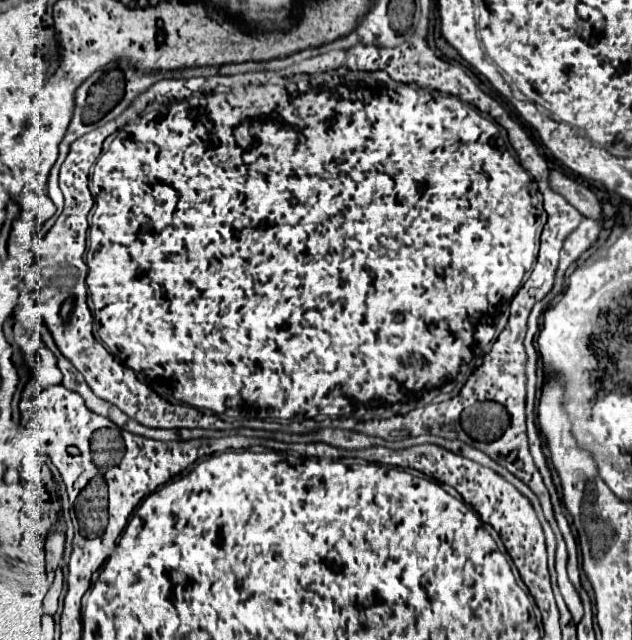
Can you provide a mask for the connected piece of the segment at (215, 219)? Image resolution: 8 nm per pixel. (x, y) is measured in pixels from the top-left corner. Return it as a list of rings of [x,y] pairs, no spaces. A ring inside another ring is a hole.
[[[419,24],[419,26],[417,26],[417,30],[415,30],[415,32],[413,32],[413,36],[411,36],[411,38],[409,38],[409,40],[407,40],[407,42],[405,42],[405,44],[403,44],[403,46],[397,46],[397,48],[387,48],[387,50],[385,50],[385,60],[383,60],[383,62],[381,62],[381,68],[385,68],[385,70],[387,70],[387,72],[383,72],[383,70],[377,70],[377,72],[349,72],[349,70],[347,70],[347,68],[339,68],[339,66],[333,66],[333,64],[327,64],[327,54],[325,54],[325,56],[317,56],[317,58],[311,58],[311,60],[307,60],[307,74],[299,74],[299,64],[295,64],[295,66],[291,66],[291,68],[285,68],[285,70],[283,70],[283,78],[281,78],[281,80],[283,80],[283,84],[281,84],[281,82],[279,82],[279,78],[277,78],[277,74],[275,74],[275,72],[273,72],[273,78],[269,78],[269,76],[267,76],[267,82],[227,82],[227,78],[223,78],[223,82],[187,82],[187,80],[161,80],[161,82],[157,82],[157,84],[155,84],[155,86],[151,86],[151,88],[149,88],[149,90],[147,90],[147,92],[143,92],[143,94],[141,94],[141,96],[139,96],[139,98],[135,98],[135,102],[133,102],[133,104],[131,104],[131,106],[129,106],[129,108],[127,108],[127,110],[125,110],[125,112],[123,112],[123,114],[121,114],[121,116],[119,116],[119,118],[115,118],[115,120],[113,120],[113,122],[111,122],[111,124],[107,124],[107,126],[101,126],[101,128],[97,128],[97,129],[96,129],[96,130],[93,130],[93,131],[91,131],[91,134],[87,134],[87,136],[81,136],[81,138],[77,138],[77,140],[75,140],[75,142],[73,142],[73,144],[71,144],[71,152],[69,152],[69,156],[67,156],[67,158],[65,158],[65,162],[63,162],[63,166],[61,166],[61,174],[59,174],[59,188],[61,188],[61,192],[63,192],[63,196],[65,196],[65,198],[67,198],[67,200],[69,200],[69,202],[65,202],[65,208],[63,208],[63,214],[61,214],[61,216],[59,216],[59,218],[57,218],[57,222],[55,222],[55,226],[53,226],[53,228],[51,228],[51,230],[49,230],[49,232],[47,232],[47,234],[45,234],[45,236],[44,236],[44,237],[42,237],[42,238],[41,238],[41,237],[40,237],[40,238],[33,238],[33,240],[31,240],[31,252],[33,252],[33,254],[35,254],[35,258],[37,258],[37,260],[35,260],[35,264],[37,264],[37,266],[39,266],[39,274],[37,274],[37,270],[35,270],[35,274],[27,274],[27,276],[25,276],[25,278],[23,278],[23,282],[21,282],[21,284],[19,284],[19,294],[21,294],[21,293],[35,293],[35,300],[37,300],[37,304],[39,304],[39,308],[41,308],[41,316],[43,316],[43,320],[45,320],[45,324],[47,324],[47,328],[49,328],[49,332],[51,332],[51,336],[53,336],[53,340],[55,340],[55,344],[57,344],[57,348],[59,348],[59,350],[61,350],[61,352],[63,352],[63,354],[65,354],[65,356],[67,356],[67,358],[69,358],[69,360],[71,360],[71,364],[73,364],[73,366],[75,366],[75,368],[77,368],[77,370],[79,370],[79,372],[81,372],[81,374],[83,374],[83,378],[85,378],[85,382],[87,382],[87,384],[89,384],[89,388],[91,388],[91,390],[93,390],[93,392],[95,392],[95,394],[97,394],[97,396],[99,396],[99,398],[103,398],[103,400],[107,400],[107,402],[111,402],[111,404],[115,404],[115,406],[117,406],[117,408],[121,408],[121,410],[123,410],[123,412],[125,412],[125,414],[127,414],[127,416],[131,416],[131,418],[135,418],[135,420],[137,420],[137,422],[139,422],[139,424],[145,424],[145,426],[151,426],[151,428],[229,428],[229,426],[231,426],[231,422],[229,422],[229,418],[233,418],[233,422],[235,422],[235,420],[237,420],[237,426],[249,426],[249,428],[265,428],[265,430],[283,430],[283,432],[301,432],[301,434],[303,434],[303,432],[311,432],[311,430],[317,430],[317,428],[321,428],[321,426],[323,426],[323,428],[327,428],[327,426],[333,426],[333,428],[345,428],[345,430],[355,430],[355,432],[363,432],[363,434],[367,434],[367,435],[368,435],[368,436],[375,436],[375,437],[380,437],[380,438],[383,438],[383,439],[385,439],[385,440],[387,440],[387,441],[397,441],[397,440],[400,440],[400,437],[401,437],[401,436],[403,436],[403,437],[404,437],[404,436],[405,436],[405,434],[402,434],[402,435],[401,435],[401,434],[400,434],[400,431],[401,431],[401,430],[402,430],[402,428],[403,428],[403,431],[405,431],[405,429],[407,429],[407,430],[408,430],[408,431],[409,431],[409,433],[410,433],[410,436],[415,436],[415,437],[416,437],[416,436],[419,436],[419,435],[421,435],[421,434],[424,434],[424,433],[431,433],[431,434],[433,434],[433,432],[427,432],[427,424],[425,424],[425,422],[439,422],[439,416],[441,416],[441,418],[443,418],[443,414],[447,414],[447,412],[449,412],[449,416],[451,416],[451,420],[455,420],[455,422],[459,422],[459,418],[460,418],[460,414],[461,414],[461,413],[462,413],[462,411],[463,411],[463,410],[464,410],[464,408],[468,408],[468,407],[471,407],[471,406],[472,406],[472,405],[474,405],[474,404],[475,404],[475,402],[483,402],[483,401],[487,401],[487,400],[489,400],[489,401],[493,401],[493,402],[498,402],[498,403],[499,403],[499,404],[501,404],[501,406],[503,406],[503,408],[505,408],[505,410],[507,410],[507,414],[509,414],[509,418],[510,418],[510,423],[511,423],[511,425],[510,425],[510,427],[509,427],[509,428],[508,428],[508,430],[507,430],[507,431],[506,431],[506,432],[507,432],[507,450],[491,450],[491,446],[487,446],[487,452],[485,452],[485,454],[487,454],[487,456],[489,456],[489,458],[493,458],[493,460],[495,460],[495,462],[497,462],[497,464],[501,464],[501,466],[503,466],[503,468],[507,468],[507,470],[509,470],[509,472],[511,472],[511,474],[513,474],[513,476],[517,476],[517,478],[519,478],[519,480],[521,480],[521,482],[525,482],[525,484],[527,484],[527,486],[529,486],[529,488],[531,488],[531,490],[533,490],[533,494],[537,494],[537,498],[539,498],[539,502],[541,502],[541,508],[543,508],[543,512],[545,512],[545,518],[547,518],[547,522],[549,522],[549,524],[551,524],[551,528],[553,528],[553,532],[555,532],[555,538],[557,538],[557,582],[559,582],[559,590],[561,590],[561,594],[562,594],[562,596],[563,596],[563,598],[565,598],[565,604],[567,604],[567,608],[569,608],[569,612],[571,612],[571,614],[573,614],[573,620],[575,620],[575,622],[579,622],[579,620],[581,620],[581,616],[583,616],[583,606],[581,606],[581,600],[579,600],[579,594],[577,594],[577,592],[575,592],[575,588],[573,588],[573,584],[571,584],[571,582],[569,582],[569,578],[568,578],[568,574],[567,574],[567,572],[565,572],[565,564],[567,564],[567,560],[568,560],[568,553],[567,553],[567,548],[565,548],[565,540],[563,540],[563,536],[561,536],[561,532],[559,532],[559,528],[557,528],[557,522],[555,522],[555,518],[553,518],[553,508],[551,508],[551,500],[549,500],[549,492],[547,492],[547,488],[545,488],[545,484],[543,484],[543,480],[541,480],[541,474],[539,474],[539,470],[537,470],[537,466],[535,466],[535,464],[533,464],[533,458],[531,458],[531,454],[529,454],[529,442],[528,442],[528,437],[527,437],[527,429],[526,429],[526,413],[525,413],[525,402],[523,402],[523,398],[525,398],[525,370],[523,370],[523,362],[525,362],[525,358],[527,358],[527,355],[526,355],[526,352],[525,352],[525,348],[524,348],[524,344],[523,344],[523,342],[524,342],[524,338],[525,338],[525,335],[526,335],[526,331],[527,331],[527,316],[529,316],[529,312],[531,312],[531,306],[533,306],[533,304],[535,304],[535,302],[537,302],[537,300],[541,300],[541,298],[543,298],[543,296],[545,296],[545,294],[547,294],[547,292],[549,292],[549,290],[551,290],[551,286],[553,286],[553,274],[555,274],[555,270],[557,270],[557,264],[559,264],[559,250],[561,250],[561,246],[563,246],[563,238],[565,238],[565,236],[567,236],[567,234],[569,234],[569,232],[571,232],[571,230],[575,230],[575,226],[579,226],[579,218],[581,218],[581,214],[579,214],[579,210],[575,210],[575,208],[573,208],[573,206],[571,206],[571,204],[569,204],[569,202],[567,202],[567,200],[565,200],[565,198],[563,198],[563,196],[561,196],[561,194],[557,194],[557,192],[553,192],[553,190],[551,190],[551,188],[549,188],[549,182],[547,182],[547,162],[545,162],[545,160],[543,160],[543,158],[541,158],[541,154],[539,154],[539,152],[537,152],[537,148],[535,148],[535,144],[533,144],[533,142],[531,142],[531,140],[529,140],[529,136],[527,136],[527,134],[525,134],[525,132],[523,132],[523,128],[521,128],[521,126],[519,126],[519,124],[517,124],[517,122],[515,122],[515,120],[511,120],[511,116],[509,116],[509,114],[507,114],[507,112],[505,112],[505,108],[503,108],[503,106],[501,106],[501,104],[499,104],[499,102],[497,102],[497,100],[493,100],[493,98],[491,98],[491,96],[487,96],[487,94],[485,94],[485,92],[483,92],[483,90],[479,90],[479,86],[477,86],[477,84],[475,84],[475,82],[473,82],[473,80],[471,80],[471,78],[469,78],[469,76],[467,76],[467,74],[465,74],[465,72],[463,72],[463,70],[461,70],[461,68],[457,68],[457,66],[453,66],[453,64],[449,64],[449,62],[445,62],[445,60],[441,60],[441,58],[437,58],[437,56],[435,56],[435,52],[433,52],[433,50],[431,50],[431,48],[429,48],[429,44],[427,44],[427,38],[425,38],[425,34],[427,34],[427,26],[425,26],[425,28],[423,28],[423,26],[421,26],[421,24]],[[463,100],[467,100],[467,102],[471,102],[471,104],[475,104],[475,106],[477,106],[477,108],[479,108],[479,110],[483,110],[483,112],[487,112],[487,114],[489,114],[489,116],[491,116],[491,118],[493,118],[493,116],[497,116],[497,114],[495,114],[495,112],[499,112],[499,116],[501,116],[501,118],[505,118],[505,116],[507,116],[507,120],[511,120],[511,122],[513,122],[513,124],[503,124],[503,128],[505,128],[505,130],[507,130],[507,134],[509,134],[509,142],[511,142],[511,146],[513,146],[513,148],[515,148],[515,152],[517,152],[517,156],[519,156],[519,160],[517,160],[517,158],[515,158],[515,156],[513,156],[513,152],[511,152],[511,148],[509,148],[509,144],[507,144],[507,138],[505,138],[505,134],[503,134],[503,150],[499,150],[499,124],[497,124],[497,122],[493,122],[493,120],[491,120],[491,118],[483,118],[483,116],[481,116],[481,114],[479,114],[479,112],[477,112],[477,110],[475,110],[475,106],[471,106],[471,104],[467,104],[467,102],[463,102]],[[283,106],[285,106],[285,108],[287,108],[287,110],[285,110],[285,112],[287,112],[287,118],[283,118],[283,122],[279,122],[279,112],[283,112]],[[94,164],[95,164],[95,172],[93,172],[93,174],[95,174],[95,184],[97,184],[97,190],[99,190],[99,192],[97,192],[97,201],[96,201],[96,211],[95,211],[95,213],[94,213],[94,215],[93,215],[93,217],[92,217],[92,219],[91,219],[91,226],[89,226],[89,223],[88,223],[88,214],[89,214],[89,212],[90,212],[90,210],[91,210],[91,206],[93,206],[93,198],[91,198],[91,192],[89,192],[89,168],[92,168],[92,166],[93,166],[93,165],[94,165]],[[535,182],[537,182],[537,186],[539,186],[539,192],[541,192],[541,194],[543,194],[543,198],[545,198],[545,202],[543,202],[543,206],[545,206],[545,210],[543,210],[543,206],[537,206],[537,196],[539,196],[539,194],[535,194]],[[533,262],[535,262],[535,268],[533,268],[533,272],[531,272],[531,276],[529,276],[529,280],[527,280],[527,282],[525,282],[525,284],[523,284],[523,280],[525,280],[525,274],[527,274],[527,272],[529,272],[529,270],[531,270],[531,266],[533,266]],[[87,294],[89,294],[89,295],[90,295],[90,297],[91,297],[91,302],[93,302],[93,306],[94,306],[94,311],[93,311],[93,313],[94,313],[94,316],[95,316],[95,324],[93,324],[93,321],[94,321],[94,317],[93,317],[93,316],[91,316],[91,311],[90,311],[90,309],[89,309],[89,307],[88,307],[88,305],[87,305]],[[501,320],[505,320],[505,322],[507,322],[507,326],[505,326],[505,328],[503,328],[503,334],[499,334],[499,336],[498,336],[498,338],[497,338],[497,339],[496,339],[496,340],[495,340],[495,342],[494,342],[494,343],[493,343],[493,345],[492,345],[492,348],[491,348],[491,350],[490,350],[490,351],[489,351],[489,352],[488,352],[488,353],[487,353],[487,354],[485,354],[485,350],[487,350],[487,348],[489,348],[489,344],[491,344],[491,340],[493,340],[493,338],[495,338],[495,334],[497,334],[497,330],[499,330],[499,328],[501,328],[501,326],[499,326],[499,322],[501,322]],[[93,326],[97,326],[97,336],[99,336],[99,340],[101,340],[101,342],[103,342],[103,344],[101,344],[101,342],[97,342],[97,340],[95,340],[95,338],[93,338],[93,332],[91,332],[91,328],[93,328]],[[455,386],[463,386],[463,388],[461,388],[461,390],[459,390],[459,394],[457,394],[457,396],[455,396],[455,397],[452,397],[452,398],[450,398],[450,399],[449,399],[449,400],[445,400],[445,401],[443,401],[443,402],[440,402],[440,403],[437,403],[437,404],[432,404],[432,403],[431,403],[431,404],[429,404],[429,402],[431,402],[431,398],[433,398],[433,396],[435,396],[435,394],[439,394],[439,392],[447,392],[447,394],[449,394],[449,396],[453,396],[453,394],[455,394]],[[195,408],[205,408],[205,410],[211,410],[211,412],[215,412],[215,414],[203,414],[203,410],[199,410],[199,414],[195,414]],[[403,410],[407,410],[407,412],[409,412],[409,413],[407,413],[407,414],[406,414],[406,415],[401,415],[401,414],[399,414],[399,412],[403,412]]]

